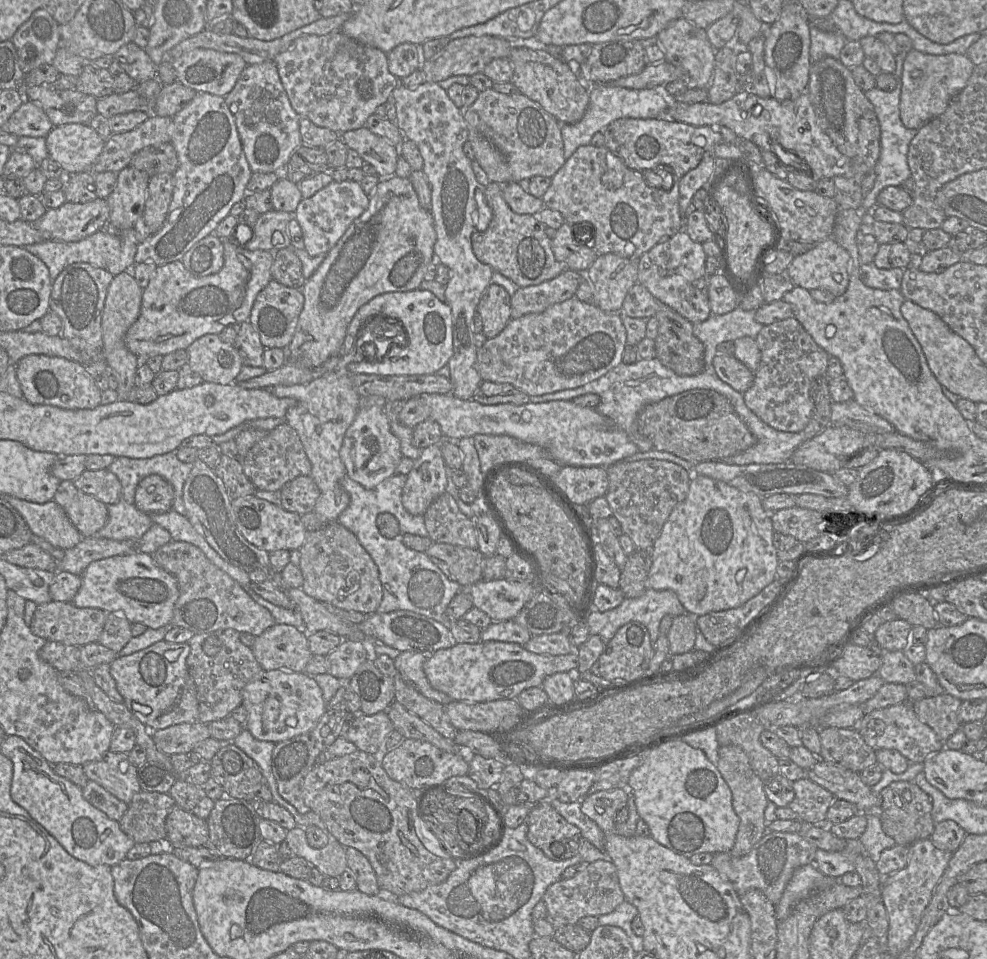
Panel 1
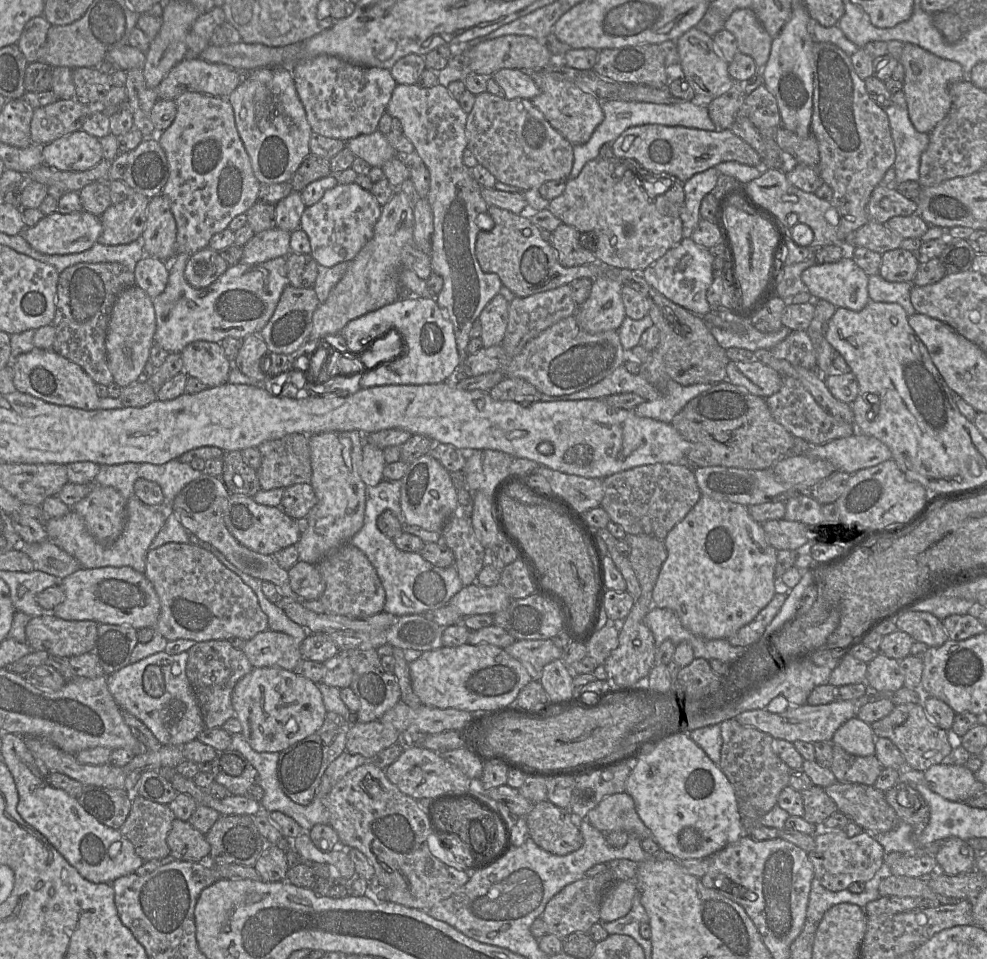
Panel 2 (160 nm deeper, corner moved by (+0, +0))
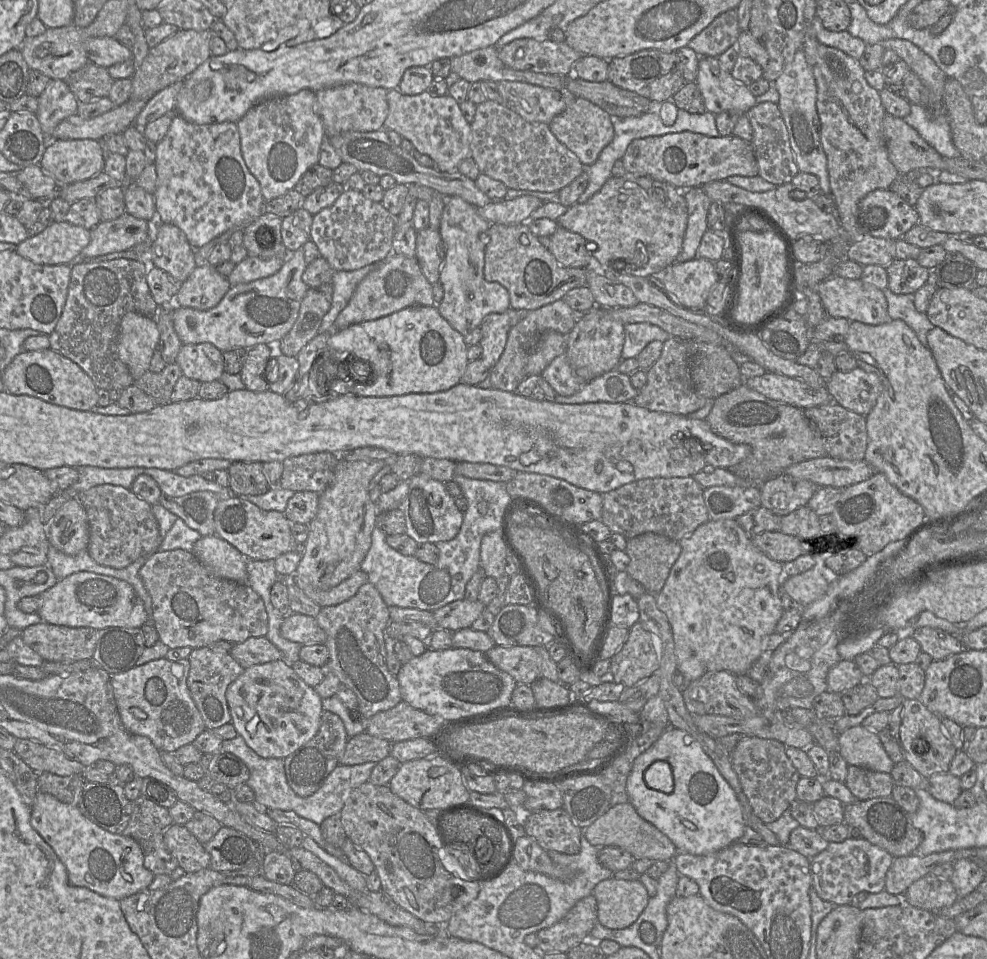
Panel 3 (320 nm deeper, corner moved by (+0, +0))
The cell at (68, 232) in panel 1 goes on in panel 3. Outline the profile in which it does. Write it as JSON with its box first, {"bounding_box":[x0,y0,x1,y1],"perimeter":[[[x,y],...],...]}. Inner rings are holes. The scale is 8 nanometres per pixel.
{"bounding_box":[16,221,90,264],"perimeter":[[[54,221],[40,234],[17,245],[16,253],[35,264],[70,264],[78,259],[90,239],[90,230],[67,221]]]}

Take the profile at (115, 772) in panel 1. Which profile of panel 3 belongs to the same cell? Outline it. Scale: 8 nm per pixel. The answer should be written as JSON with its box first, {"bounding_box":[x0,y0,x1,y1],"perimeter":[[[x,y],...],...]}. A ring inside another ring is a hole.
{"bounding_box":[14,739,86,776],"perimeter":[[[17,739],[14,753],[34,772],[58,776],[82,776],[86,767],[68,759],[60,751],[28,739]]]}

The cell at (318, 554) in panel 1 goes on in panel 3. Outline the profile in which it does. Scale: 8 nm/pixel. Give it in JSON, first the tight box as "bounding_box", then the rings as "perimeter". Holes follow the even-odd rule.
{"bounding_box":[316,581,402,721],"perimeter":[[[368,581],[353,597],[340,604],[322,607],[316,621],[326,634],[329,658],[325,670],[336,675],[342,685],[355,693],[364,721],[402,701],[399,682],[387,668],[384,640],[386,627],[391,621],[389,606],[372,583]]]}

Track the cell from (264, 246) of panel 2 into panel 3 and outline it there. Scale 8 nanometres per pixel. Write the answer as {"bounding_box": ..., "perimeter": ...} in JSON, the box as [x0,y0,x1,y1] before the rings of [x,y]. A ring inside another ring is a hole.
{"bounding_box":[227,256,284,286],"perimeter":[[[247,256],[234,267],[227,279],[231,286],[235,286],[269,277],[279,271],[284,259],[279,257],[261,259]]]}

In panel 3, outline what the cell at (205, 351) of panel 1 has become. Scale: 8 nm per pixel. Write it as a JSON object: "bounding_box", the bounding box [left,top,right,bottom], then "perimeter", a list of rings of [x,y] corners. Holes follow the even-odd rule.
{"bounding_box":[176,343,225,383],"perimeter":[[[211,343],[182,344],[176,363],[184,376],[200,383],[219,380],[225,371],[223,352]]]}

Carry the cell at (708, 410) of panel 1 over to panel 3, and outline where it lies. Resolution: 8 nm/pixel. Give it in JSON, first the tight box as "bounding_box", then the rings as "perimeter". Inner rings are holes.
{"bounding_box":[706,383,827,485],"perimeter":[[[744,383],[715,398],[706,421],[722,438],[750,448],[749,454],[728,470],[753,484],[761,485],[790,466],[827,455],[821,435],[802,409],[767,398]]]}

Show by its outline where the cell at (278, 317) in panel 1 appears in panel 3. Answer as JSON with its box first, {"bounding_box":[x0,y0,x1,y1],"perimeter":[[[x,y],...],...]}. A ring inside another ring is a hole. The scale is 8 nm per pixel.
{"bounding_box":[277,282,331,357],"perimeter":[[[331,282],[307,290],[300,304],[298,317],[291,330],[277,343],[277,353],[296,357],[317,334],[322,319],[331,308]]]}

